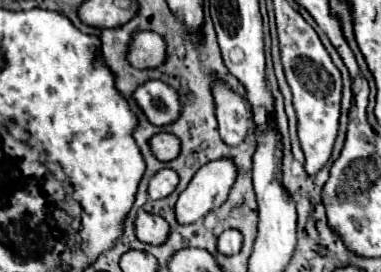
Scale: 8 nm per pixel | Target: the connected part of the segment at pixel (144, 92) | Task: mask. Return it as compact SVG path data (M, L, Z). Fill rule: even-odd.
M157 79L139 85L133 91L133 99L153 125L167 125L181 113L177 91Z

